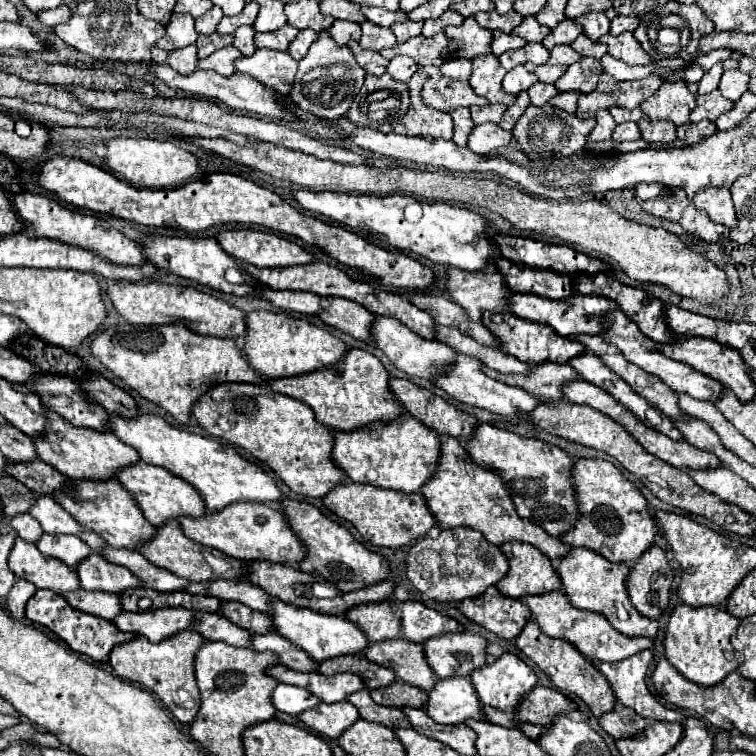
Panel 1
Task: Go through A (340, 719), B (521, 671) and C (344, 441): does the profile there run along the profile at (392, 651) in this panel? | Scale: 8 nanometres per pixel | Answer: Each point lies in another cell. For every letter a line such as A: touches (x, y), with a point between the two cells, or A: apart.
A: apart
B: apart
C: apart

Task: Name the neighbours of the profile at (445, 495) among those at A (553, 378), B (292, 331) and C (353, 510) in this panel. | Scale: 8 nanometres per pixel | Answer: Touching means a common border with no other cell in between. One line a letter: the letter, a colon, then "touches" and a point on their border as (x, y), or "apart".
A: apart
B: apart
C: touches (428, 507)

